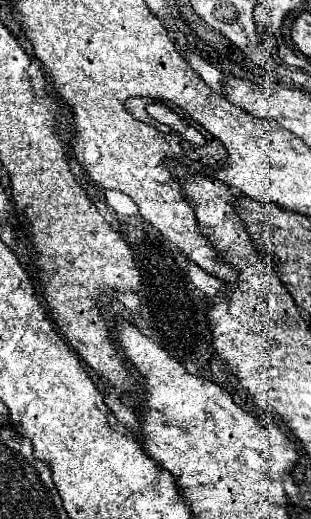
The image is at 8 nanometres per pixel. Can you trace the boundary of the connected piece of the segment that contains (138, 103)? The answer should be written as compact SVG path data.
M128 98L126 100L126 108L130 110L130 114L142 122L154 122L152 116L146 112L146 106L150 104L150 98Z

